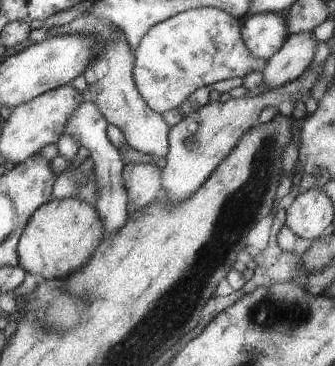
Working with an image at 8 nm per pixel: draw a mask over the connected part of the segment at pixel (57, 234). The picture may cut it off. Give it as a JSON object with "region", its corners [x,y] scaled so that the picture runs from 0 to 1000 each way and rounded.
{"region":[[[230,541],[152,544],[125,557],[78,612],[78,626],[57,656],[54,686],[60,724],[90,749],[122,751],[143,765],[200,762],[254,724],[269,719],[275,699],[313,653],[313,609],[287,560]]]}

